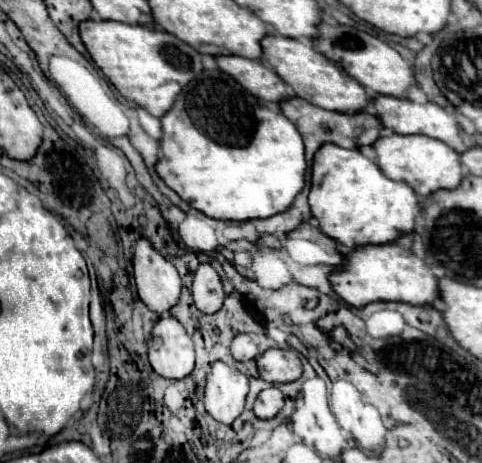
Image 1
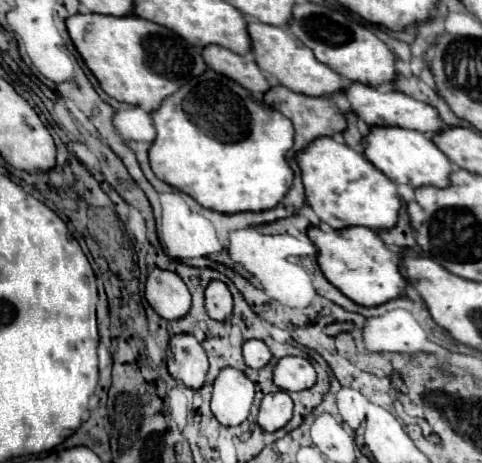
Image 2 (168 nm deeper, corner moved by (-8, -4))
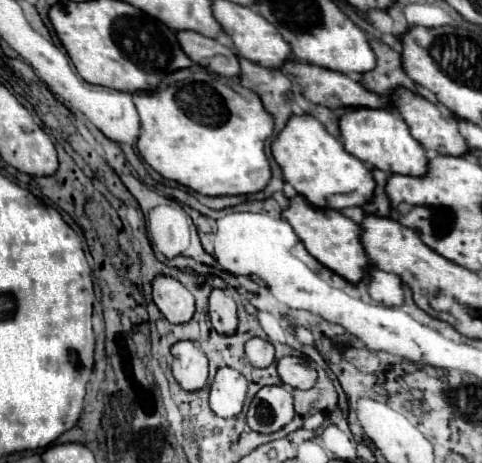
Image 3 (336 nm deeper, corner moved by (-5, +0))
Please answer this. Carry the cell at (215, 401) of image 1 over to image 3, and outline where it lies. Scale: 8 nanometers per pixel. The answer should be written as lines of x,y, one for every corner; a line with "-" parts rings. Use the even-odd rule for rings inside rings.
221,367
217,371
213,383
211,383
211,409
219,417
235,417
243,409
243,401
247,395
247,379
231,369
231,367

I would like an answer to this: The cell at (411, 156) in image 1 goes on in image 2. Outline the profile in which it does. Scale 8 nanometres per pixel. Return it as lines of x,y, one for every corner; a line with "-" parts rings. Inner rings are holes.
372,125
364,135
366,147
362,155
380,169
388,179
398,183
406,183
410,187
434,185
434,187
448,187
448,175
452,173
452,165
448,157
432,143
432,137
420,131
402,129
402,127
376,127

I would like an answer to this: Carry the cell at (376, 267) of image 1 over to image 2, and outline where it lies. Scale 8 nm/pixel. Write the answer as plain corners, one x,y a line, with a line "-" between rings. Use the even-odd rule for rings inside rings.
318,225
308,229
308,237
318,251
318,265
324,277
334,287
340,287
340,291
344,291
344,295
350,297
354,303
372,307
396,299
404,293
404,287
408,283
398,271
400,251
394,247
384,247
382,239
372,229
360,225
344,229
326,229

